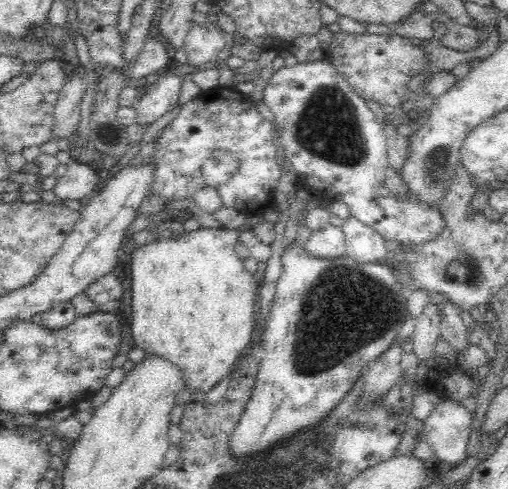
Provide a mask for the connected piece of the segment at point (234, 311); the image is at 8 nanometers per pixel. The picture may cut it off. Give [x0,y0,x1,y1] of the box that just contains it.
[129,227,258,392]

